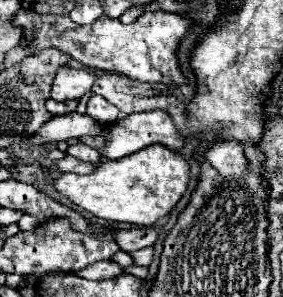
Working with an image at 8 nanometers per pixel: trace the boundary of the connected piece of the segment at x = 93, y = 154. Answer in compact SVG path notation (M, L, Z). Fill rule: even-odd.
M83 143L71 145L71 147L67 149L67 155L73 155L73 157L77 157L77 159L81 159L81 161L91 161L91 163L101 161L101 155L99 155L95 149L91 149L91 147L83 145Z

